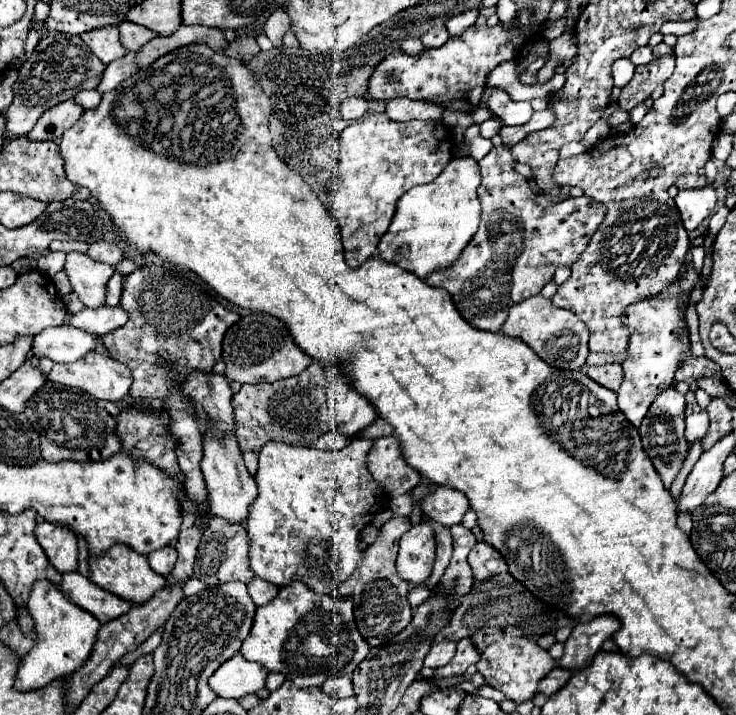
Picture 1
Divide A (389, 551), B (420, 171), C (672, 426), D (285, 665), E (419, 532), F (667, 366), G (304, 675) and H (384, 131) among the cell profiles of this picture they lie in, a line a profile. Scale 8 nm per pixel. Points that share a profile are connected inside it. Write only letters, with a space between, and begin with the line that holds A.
A
B H
C
D G
E
F

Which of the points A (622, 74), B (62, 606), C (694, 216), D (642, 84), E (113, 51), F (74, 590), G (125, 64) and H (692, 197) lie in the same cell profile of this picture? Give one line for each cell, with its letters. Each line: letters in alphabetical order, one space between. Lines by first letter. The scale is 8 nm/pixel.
A
B
C H
D
E
F
G

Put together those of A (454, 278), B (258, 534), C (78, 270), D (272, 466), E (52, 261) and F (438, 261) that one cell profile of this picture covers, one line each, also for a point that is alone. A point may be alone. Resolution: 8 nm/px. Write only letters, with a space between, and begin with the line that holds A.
A
B D
C
E
F

